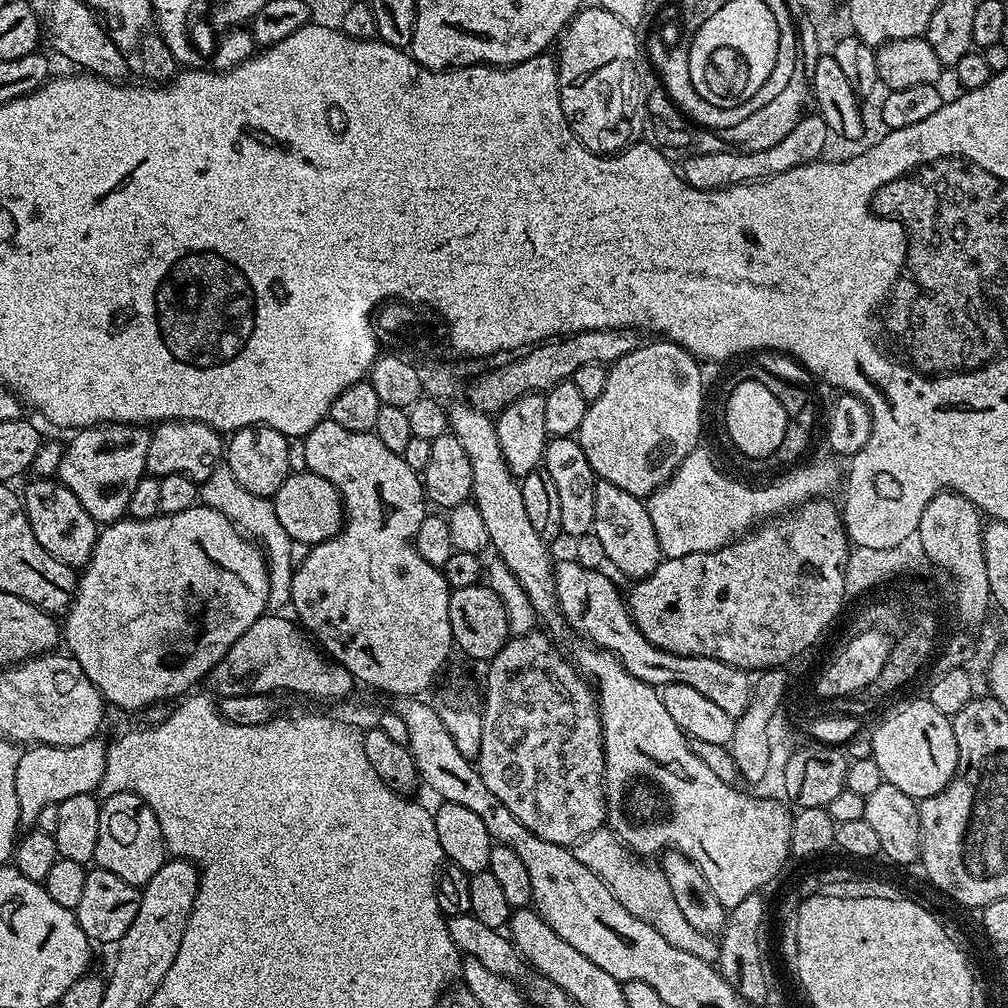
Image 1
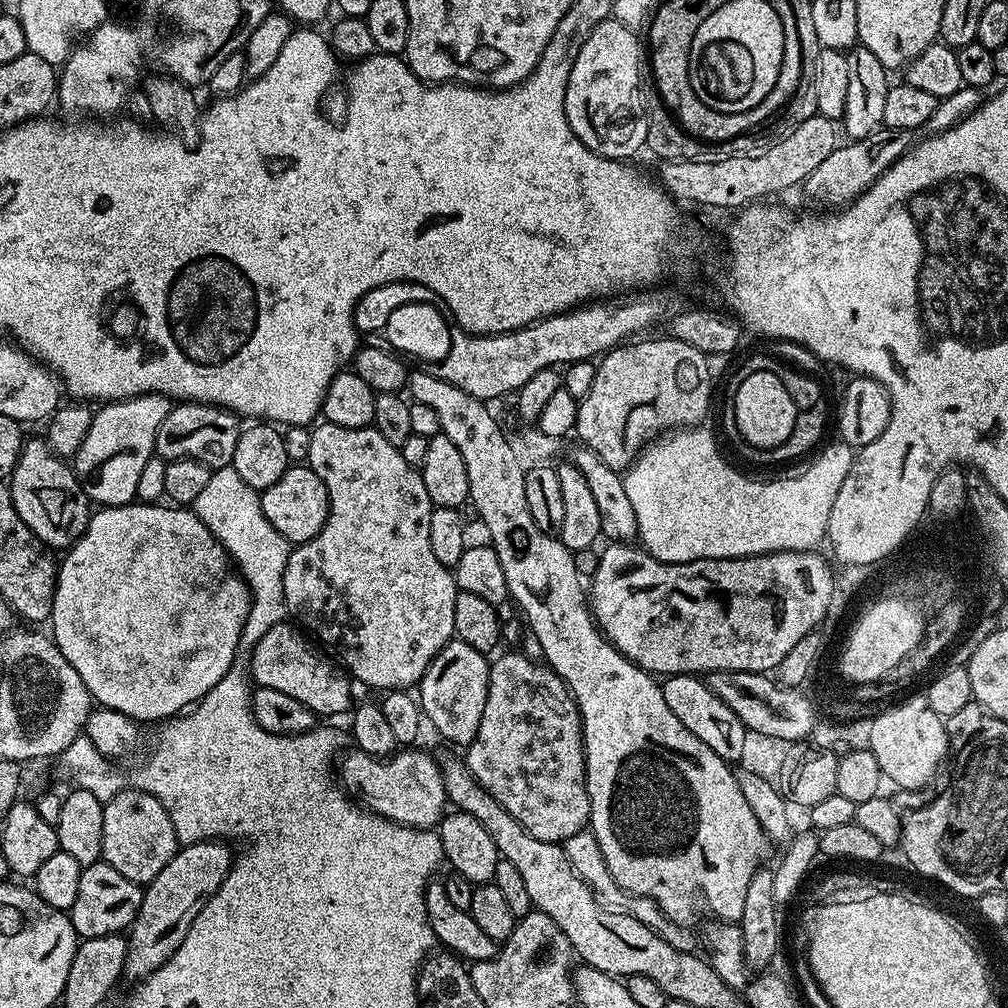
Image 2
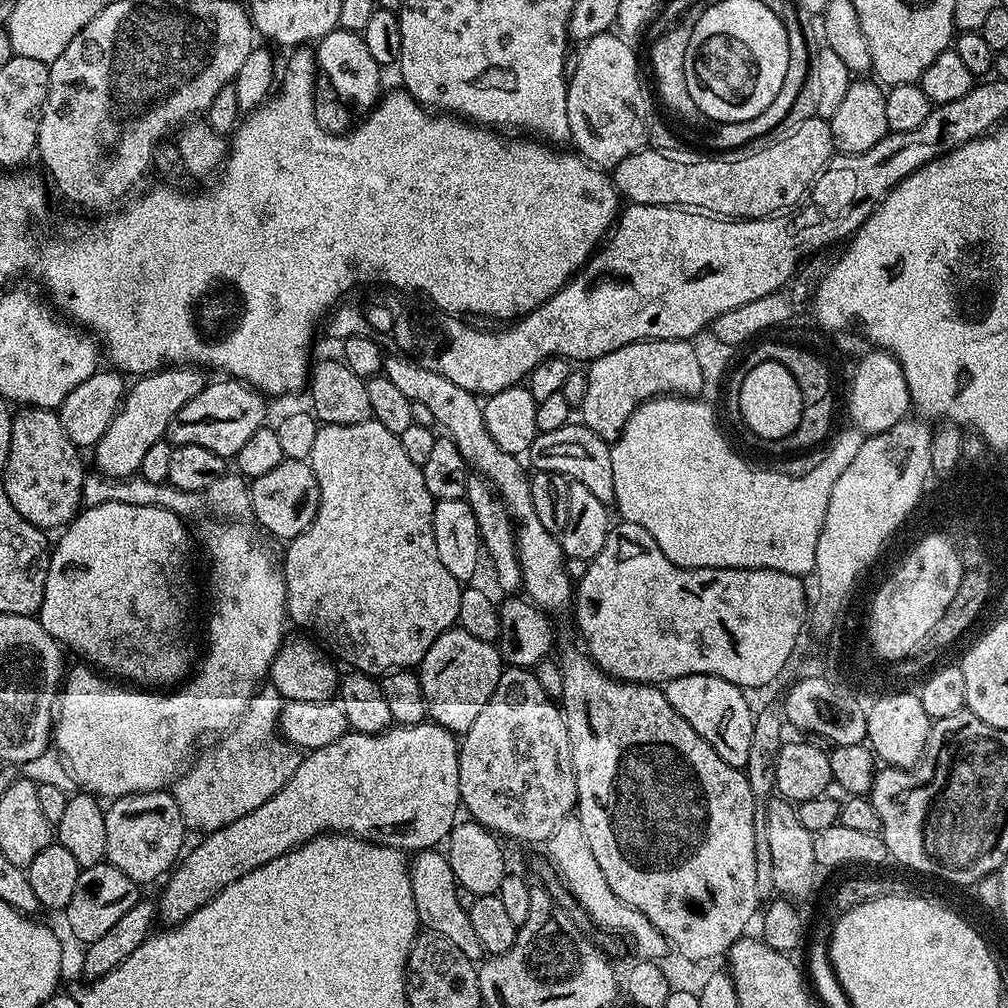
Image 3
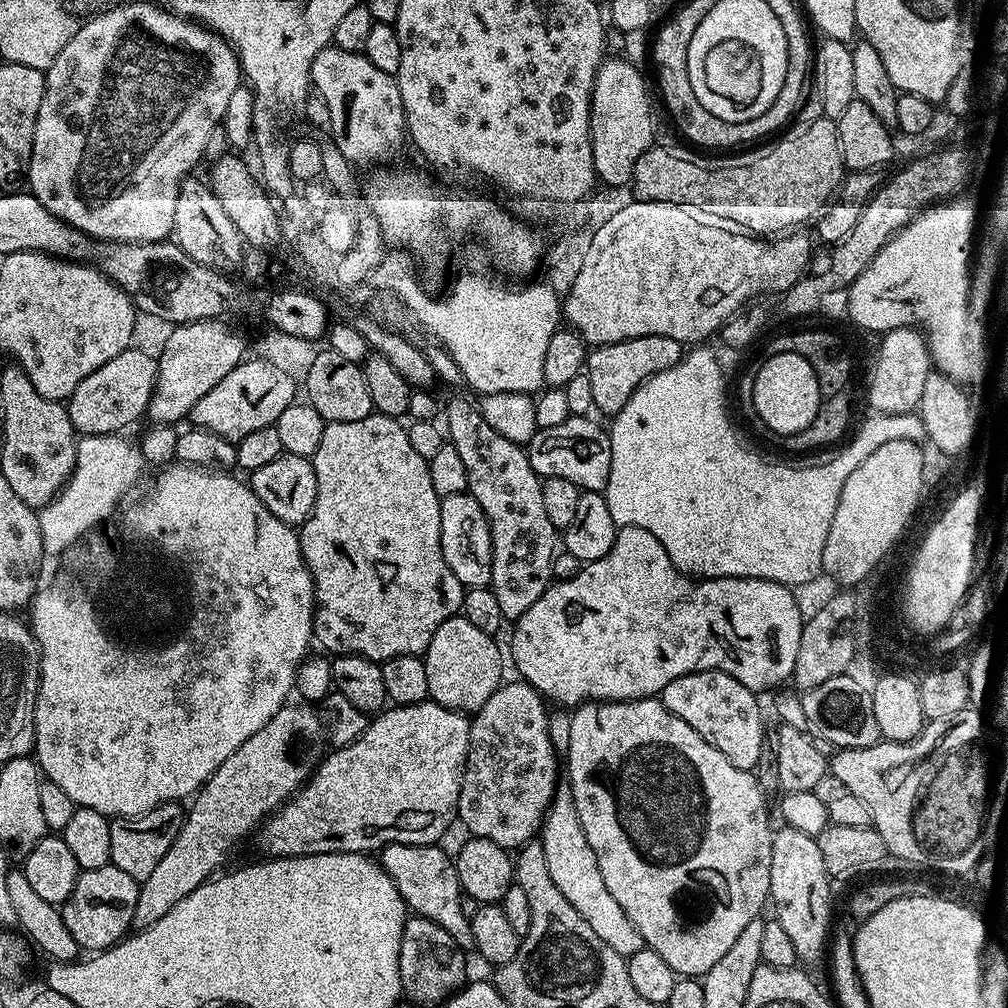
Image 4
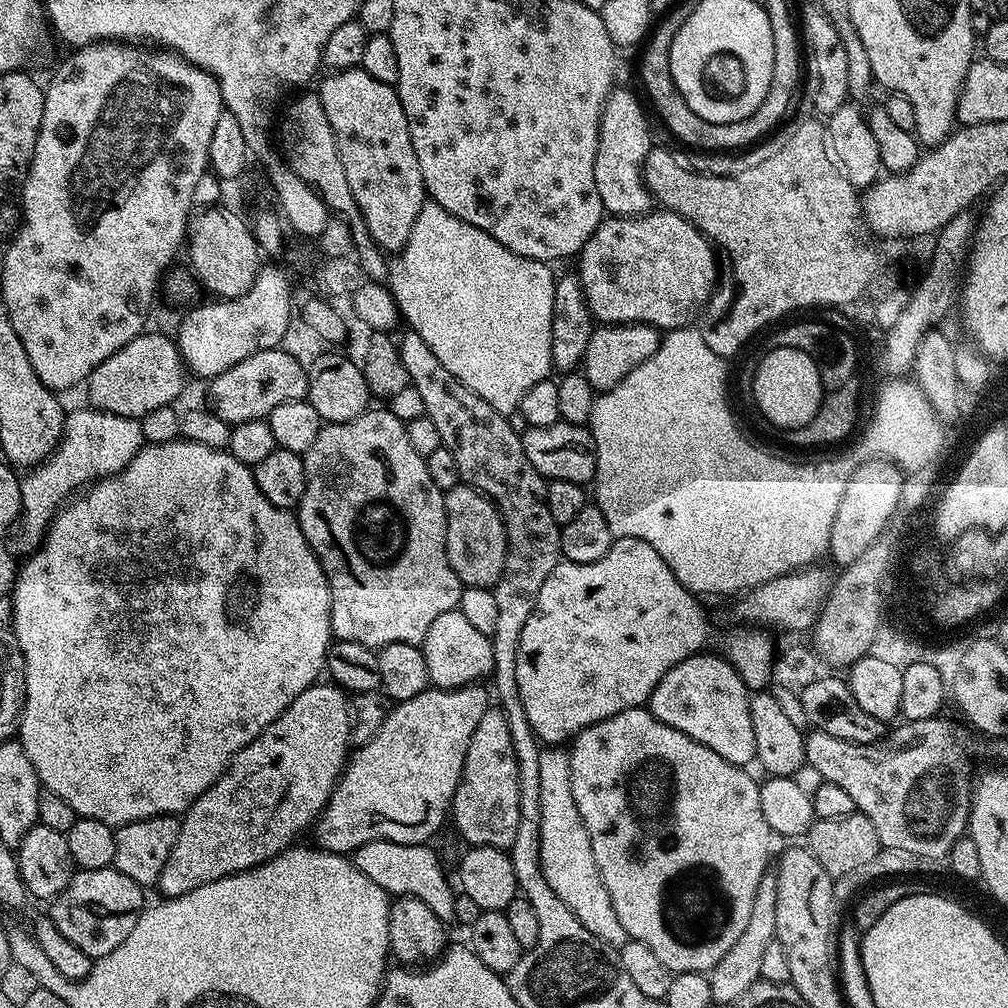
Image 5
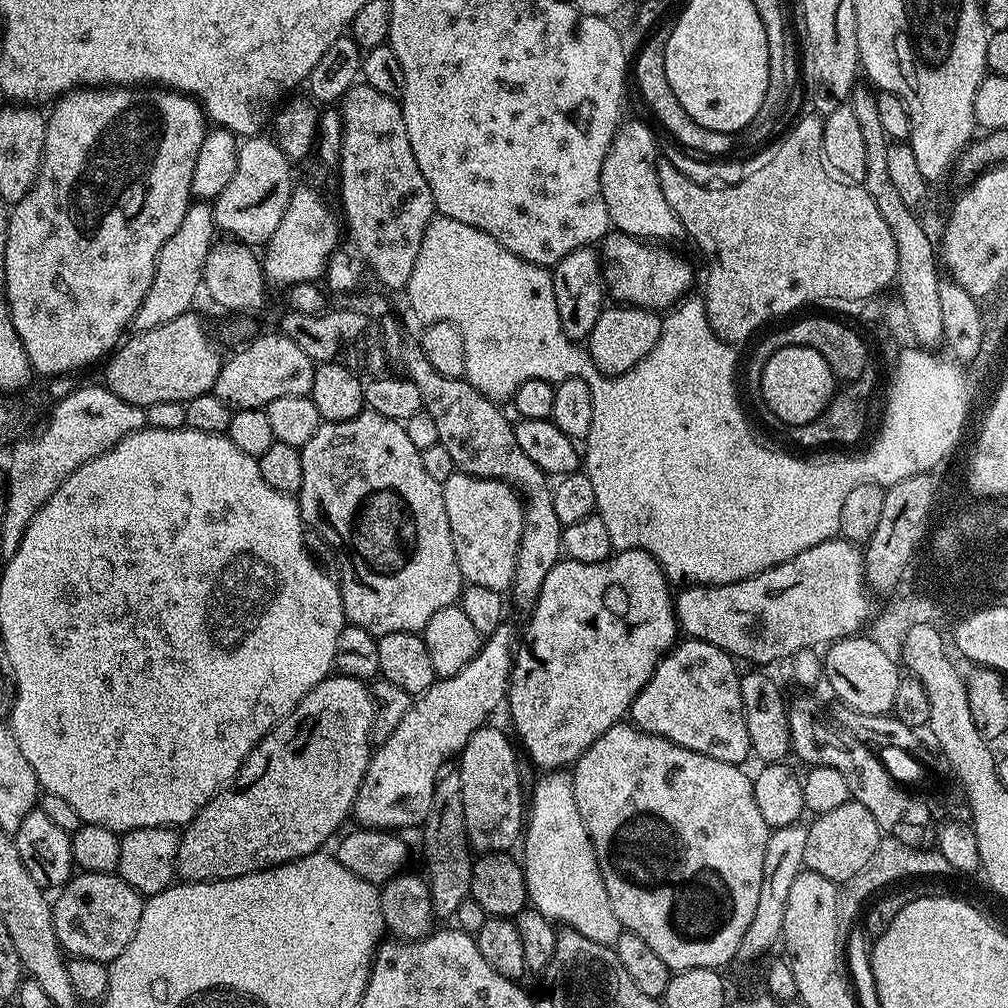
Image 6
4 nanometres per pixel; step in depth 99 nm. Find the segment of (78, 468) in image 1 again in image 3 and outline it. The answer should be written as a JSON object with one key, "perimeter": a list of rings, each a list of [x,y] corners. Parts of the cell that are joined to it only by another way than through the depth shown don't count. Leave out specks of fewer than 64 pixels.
{"perimeter":[[[169,366],[159,372],[149,372],[135,381],[136,385],[127,389],[124,403],[116,411],[106,434],[94,445],[96,452],[95,471],[104,478],[135,477],[142,466],[142,457],[154,442],[165,439],[170,418],[204,389],[205,373],[195,366]]]}

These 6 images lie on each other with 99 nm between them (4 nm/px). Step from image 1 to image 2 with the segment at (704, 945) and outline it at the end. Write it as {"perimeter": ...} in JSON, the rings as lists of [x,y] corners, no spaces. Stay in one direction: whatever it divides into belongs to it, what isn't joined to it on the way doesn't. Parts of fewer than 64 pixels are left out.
{"perimeter":[[[591,830],[574,834],[569,840],[563,841],[562,847],[566,858],[570,858],[570,866],[574,866],[576,873],[584,879],[584,883],[596,895],[600,903],[607,904],[609,908],[615,911],[625,912],[634,918],[638,918],[638,922],[642,922],[648,928],[653,928],[656,931],[656,935],[663,938],[666,942],[670,942],[670,946],[674,946],[674,950],[682,950],[683,952],[697,951],[697,933],[695,936],[694,933],[690,932],[692,930],[689,927],[683,924],[675,924],[648,896],[630,896],[616,885],[614,874],[610,874],[610,870],[606,866],[606,858],[602,858],[602,850],[598,846],[598,842]]]}

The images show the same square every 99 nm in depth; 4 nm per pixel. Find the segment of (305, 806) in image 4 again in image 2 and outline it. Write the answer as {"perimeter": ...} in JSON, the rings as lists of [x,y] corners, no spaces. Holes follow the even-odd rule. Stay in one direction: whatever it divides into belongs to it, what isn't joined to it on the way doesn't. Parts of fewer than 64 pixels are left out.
{"perimeter":[[[359,750],[339,761],[338,780],[363,807],[411,828],[435,829],[449,807],[441,765],[428,752],[400,750],[381,758]],[[200,840],[197,844],[177,847],[174,858],[158,870],[158,874],[144,888],[144,897],[138,914],[127,933],[128,953],[124,976],[138,982],[164,963],[182,946],[182,938],[190,930],[194,918],[214,898],[222,886],[229,869],[232,868],[233,855],[224,844],[216,840]]]}

